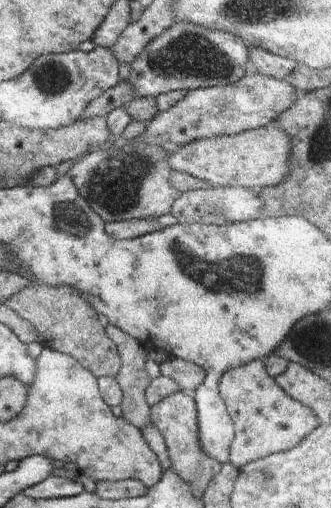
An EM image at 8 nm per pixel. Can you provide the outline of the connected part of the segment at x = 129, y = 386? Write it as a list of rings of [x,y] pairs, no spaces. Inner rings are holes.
[[[108,324],[105,327],[106,334],[116,343],[122,366],[116,376],[118,384],[123,392],[121,400],[122,418],[132,423],[138,430],[152,425],[151,410],[145,397],[145,390],[150,384],[151,378],[145,369],[146,355],[149,353],[148,347],[144,346],[139,340],[132,338],[129,334],[122,332],[117,326]]]

